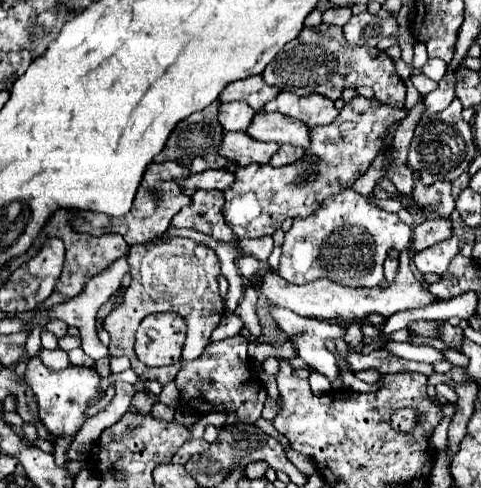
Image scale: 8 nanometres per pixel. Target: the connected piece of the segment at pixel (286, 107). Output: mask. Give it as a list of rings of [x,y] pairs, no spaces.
[[[286,91],[280,93],[276,99],[272,99],[270,103],[266,103],[264,111],[278,111],[286,117],[306,123],[308,127],[332,123],[338,115],[334,101],[326,99],[324,95],[312,93],[306,97],[298,97],[294,93],[286,93]]]

